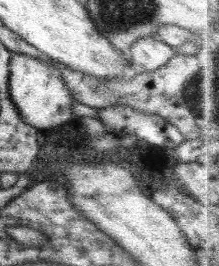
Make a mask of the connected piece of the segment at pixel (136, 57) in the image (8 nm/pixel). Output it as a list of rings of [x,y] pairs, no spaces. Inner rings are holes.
[[[146,36],[131,44],[126,51],[130,64],[138,66],[142,72],[150,73],[173,57],[173,50],[154,37]]]

